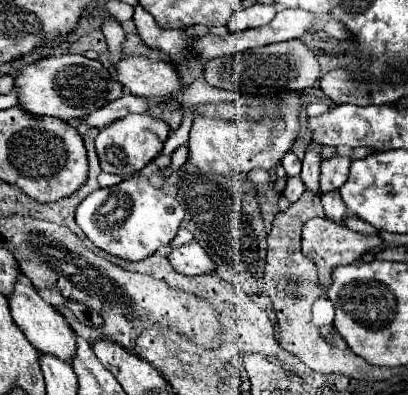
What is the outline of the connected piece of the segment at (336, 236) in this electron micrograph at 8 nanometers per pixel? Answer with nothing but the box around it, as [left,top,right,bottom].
[302,219,382,287]

